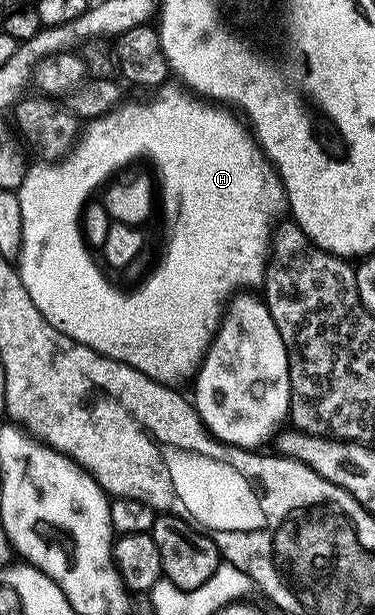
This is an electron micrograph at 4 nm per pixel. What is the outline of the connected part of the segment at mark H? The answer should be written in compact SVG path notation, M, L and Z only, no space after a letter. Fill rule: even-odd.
M170 82L159 87L151 95L155 96L143 104L119 103L108 114L89 121L81 129L74 147L61 160L31 163L22 185L16 190L20 198L20 214L24 218L22 250L16 267L24 282L24 290L28 290L28 298L36 302L36 310L40 310L60 334L68 334L68 338L77 344L124 362L140 370L140 374L148 374L148 378L171 386L182 386L185 380L187 383L197 376L219 330L224 309L238 292L237 288L254 290L257 284L259 287L265 281L266 262L279 223L278 215L288 208L282 179L253 131L226 109L229 107L217 108L217 103L187 91ZM140 152L152 154L164 166L168 204L174 204L174 196L178 196L182 210L168 248L168 258L142 292L130 296L128 302L104 282L104 274L108 272L106 256L82 230L76 228L76 212L90 186L94 186L108 170Z

